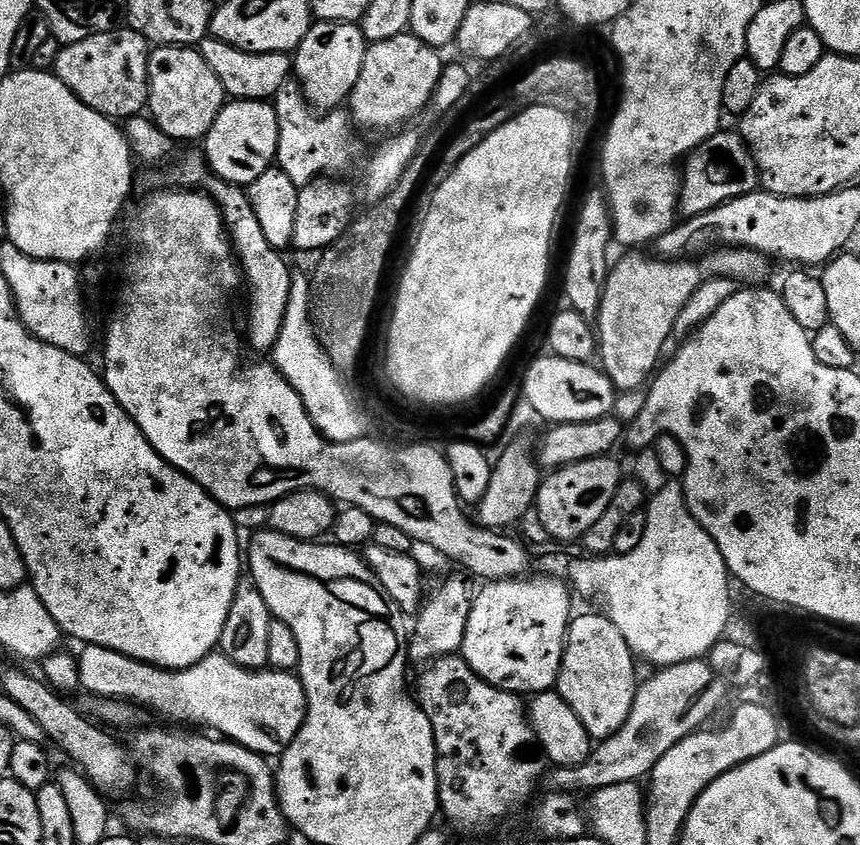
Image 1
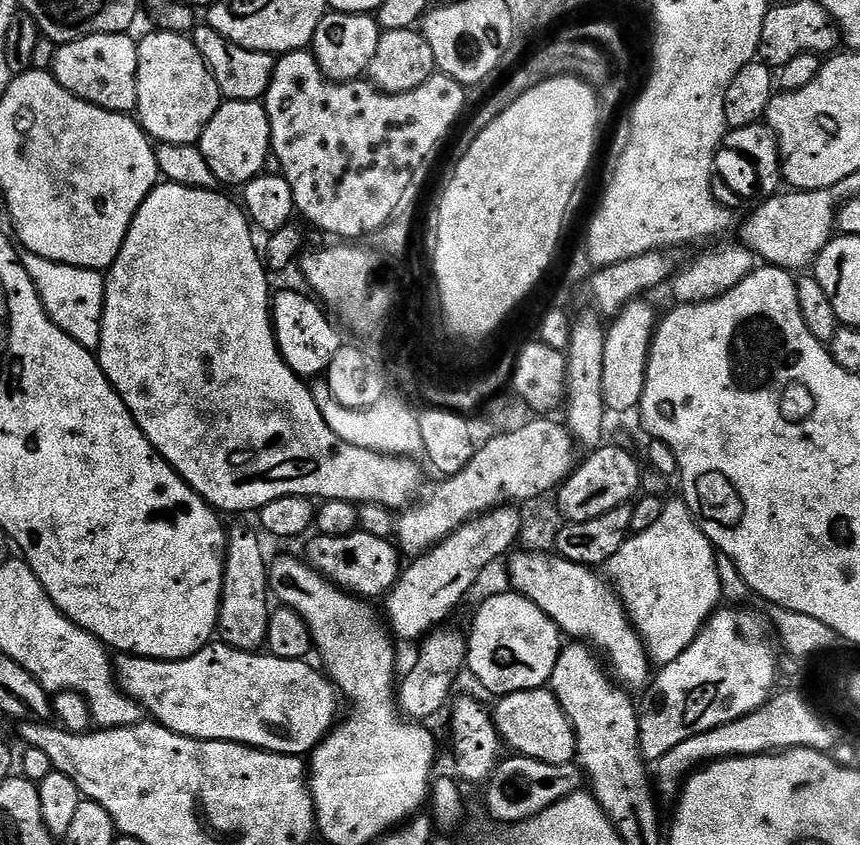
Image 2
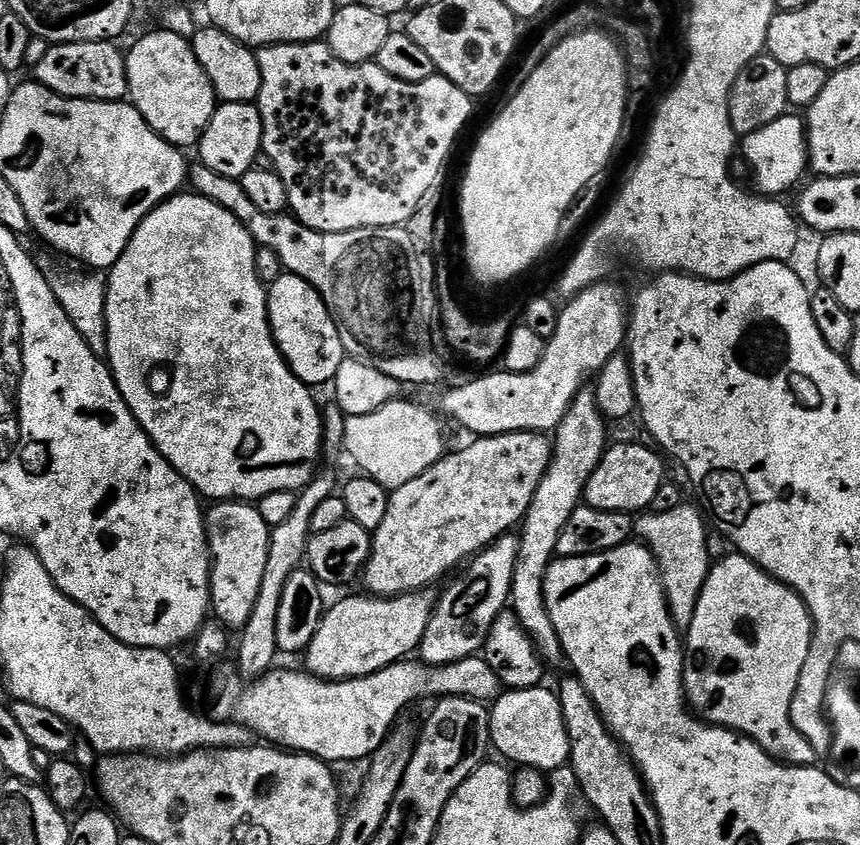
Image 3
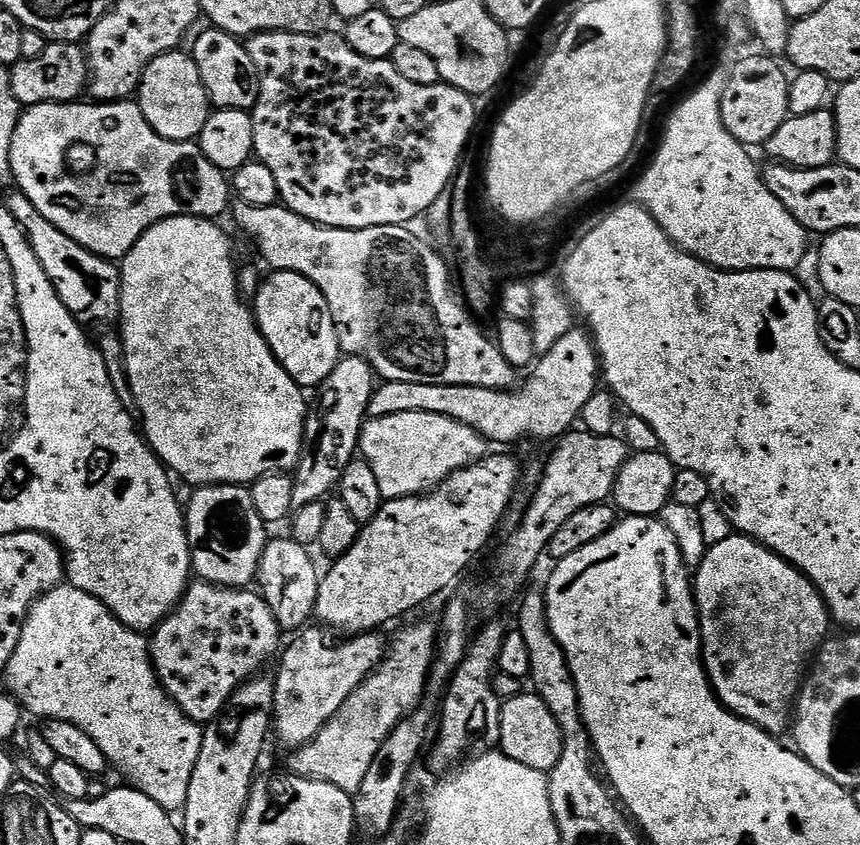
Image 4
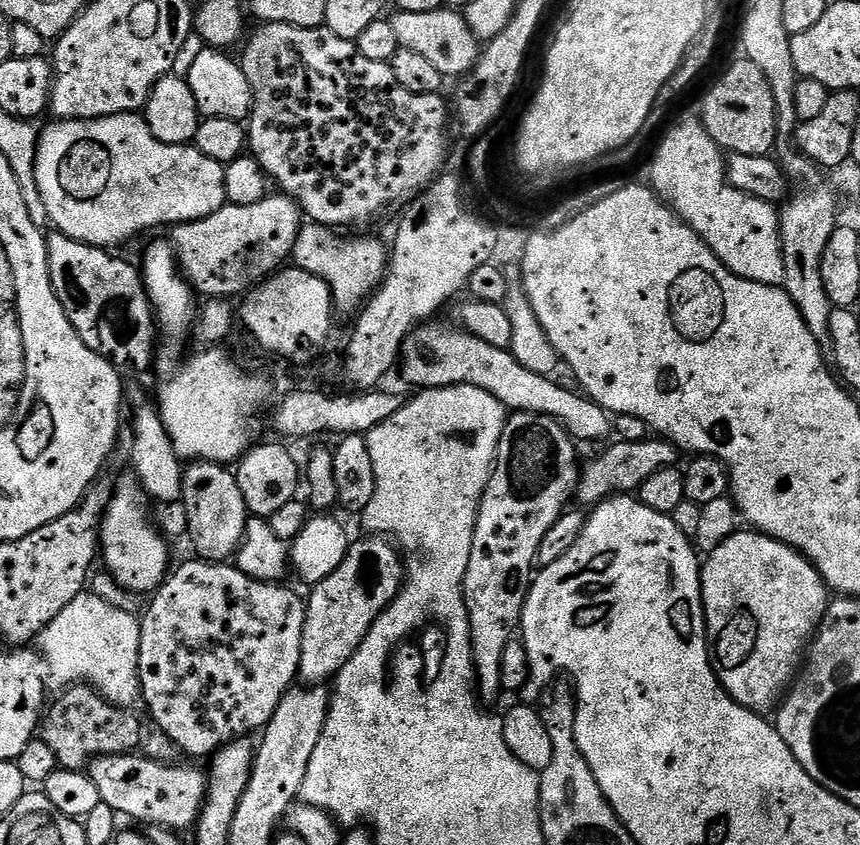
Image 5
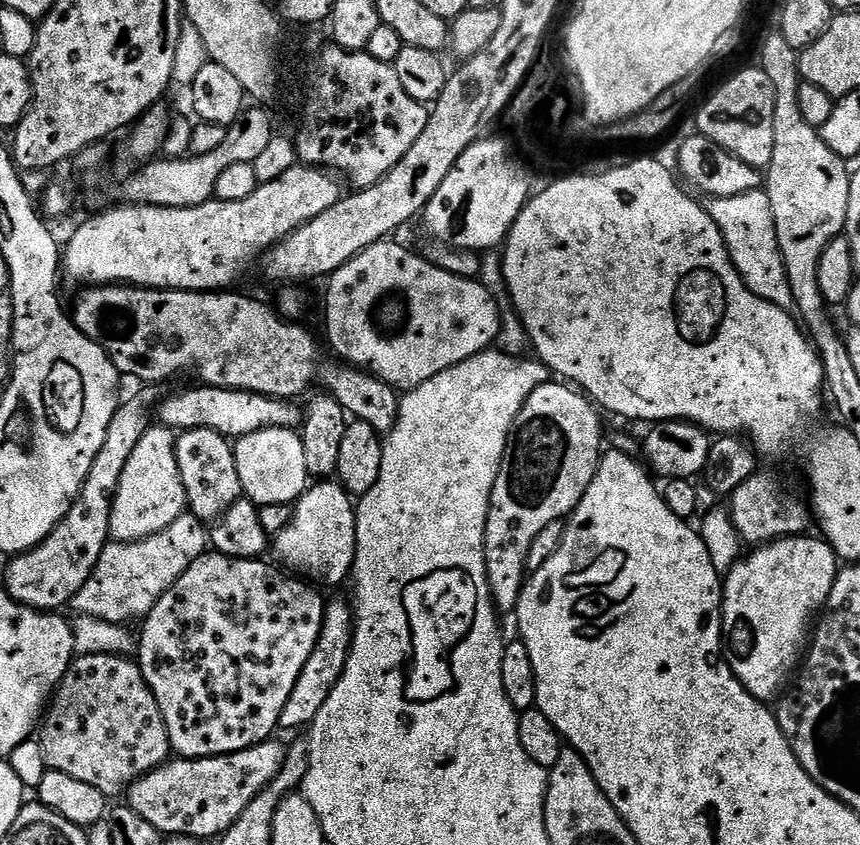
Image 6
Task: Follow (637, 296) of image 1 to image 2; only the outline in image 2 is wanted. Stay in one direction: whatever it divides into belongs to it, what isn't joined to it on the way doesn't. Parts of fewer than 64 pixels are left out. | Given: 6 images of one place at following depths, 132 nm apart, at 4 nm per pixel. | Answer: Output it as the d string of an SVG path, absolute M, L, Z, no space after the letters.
M644 298L630 301L606 328L608 337L606 338L606 363L602 366L602 390L604 405L611 413L612 411L635 411L641 402L648 373L648 351L652 348L652 333L655 332L658 323L658 312L655 312L646 301L647 299Z

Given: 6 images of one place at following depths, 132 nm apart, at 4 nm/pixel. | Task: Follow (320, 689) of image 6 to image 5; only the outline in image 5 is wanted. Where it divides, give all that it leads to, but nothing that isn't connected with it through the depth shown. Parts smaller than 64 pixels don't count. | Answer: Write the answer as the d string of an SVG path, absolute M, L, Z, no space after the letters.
M380 534L365 537L365 540L353 539L346 558L342 558L342 566L330 578L315 585L309 591L312 593L307 593L308 610L298 673L305 685L323 685L342 671L346 662L354 658L370 626L396 601L396 595L406 583L406 564L400 561L397 545Z

